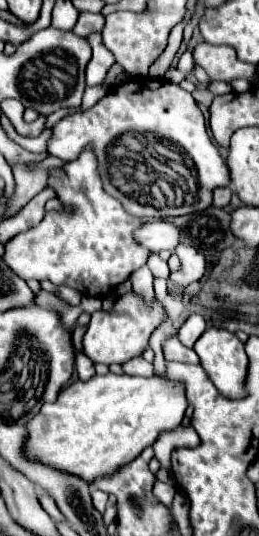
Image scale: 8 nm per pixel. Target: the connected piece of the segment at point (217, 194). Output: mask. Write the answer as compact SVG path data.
M224 187L224 189L214 189L214 207L226 207L232 199L232 189Z

